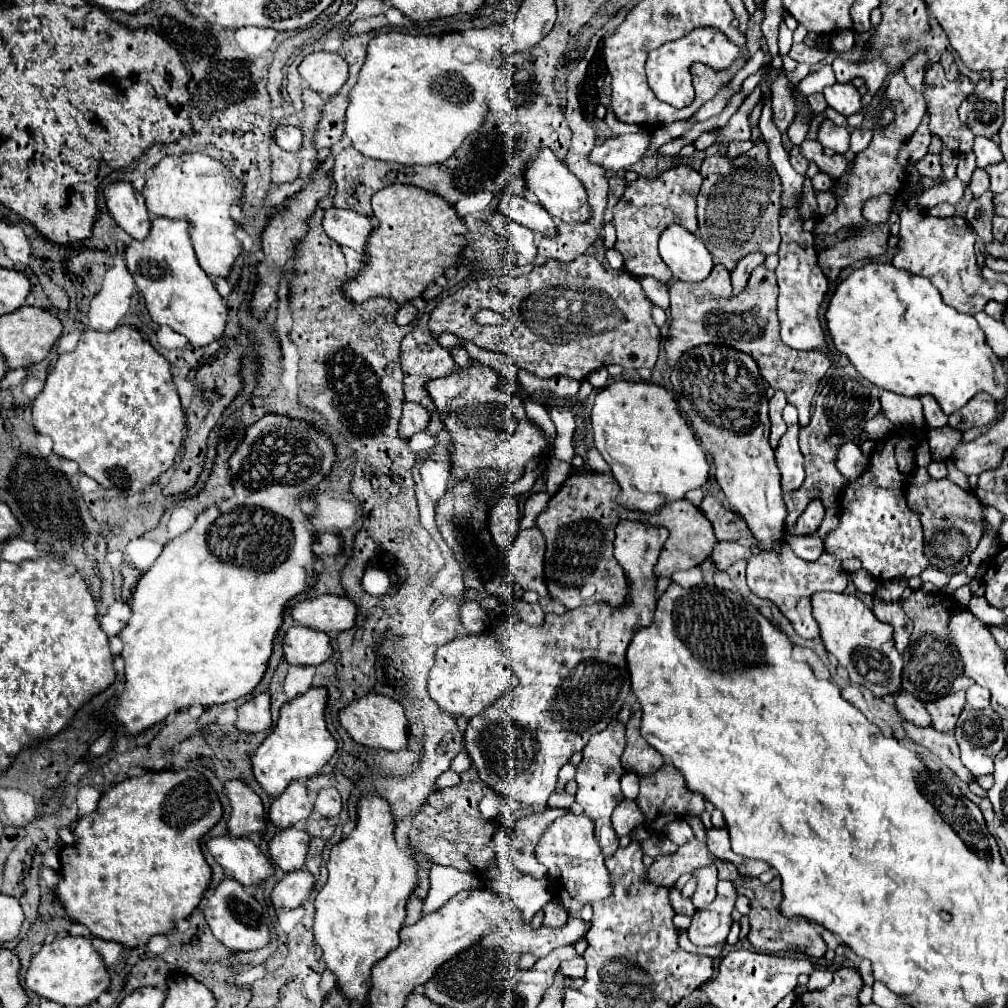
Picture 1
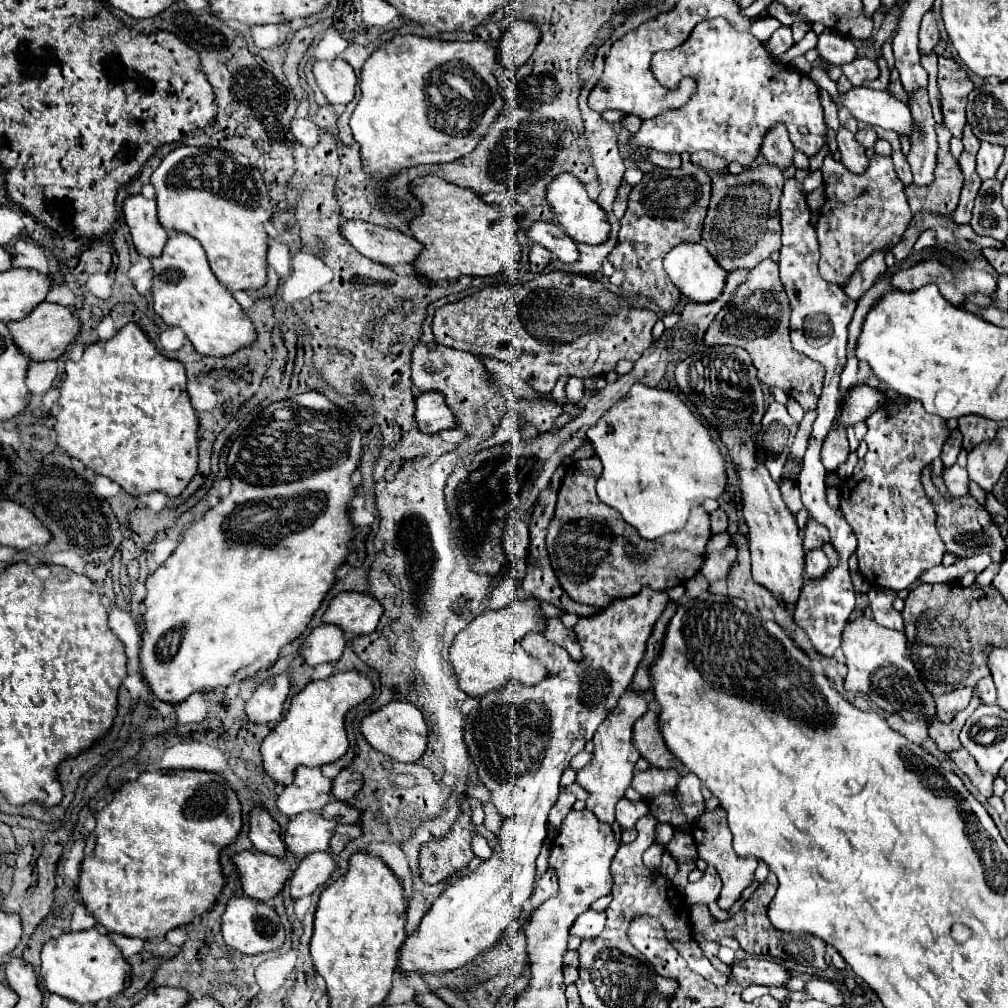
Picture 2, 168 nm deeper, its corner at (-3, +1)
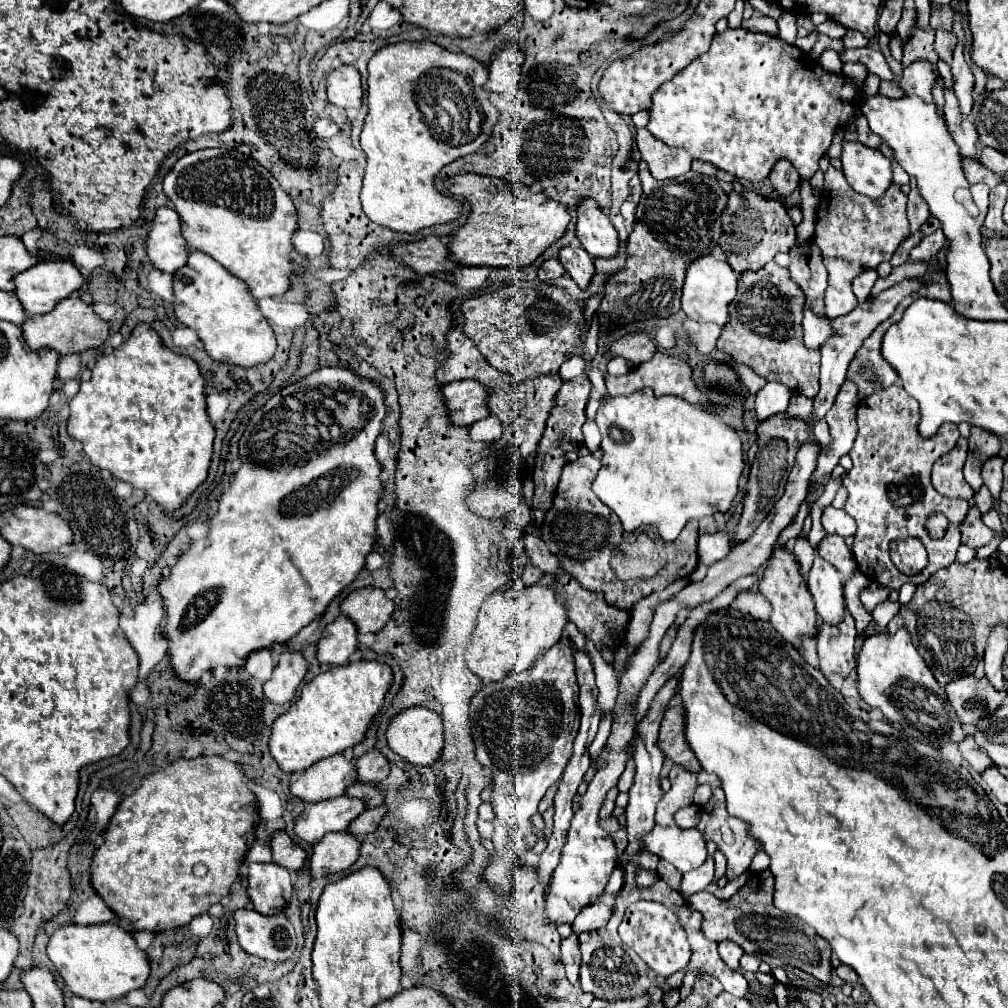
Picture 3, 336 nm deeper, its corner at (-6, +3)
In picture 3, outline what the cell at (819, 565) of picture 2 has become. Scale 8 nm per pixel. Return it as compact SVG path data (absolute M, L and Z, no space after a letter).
M815 556L813 568L807 576L807 586L815 600L817 614L825 622L831 622L831 624L839 622L843 618L845 598L843 598L843 578L835 570L835 566Z

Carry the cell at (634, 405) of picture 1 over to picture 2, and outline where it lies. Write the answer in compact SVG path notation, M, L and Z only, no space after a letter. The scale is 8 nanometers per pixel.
M634 384L634 386L630 388L630 392L628 392L626 398L618 400L612 410L608 410L592 428L588 428L586 436L588 436L588 440L590 440L590 444L592 444L594 452L596 452L596 456L598 456L600 462L602 462L602 472L600 472L600 476L598 476L598 482L596 482L598 498L600 498L604 504L608 504L610 508L618 510L620 516L624 518L624 522L630 524L644 540L658 540L660 536L664 536L664 534L668 534L668 532L682 530L684 524L686 524L686 518L688 518L688 514L690 514L690 510L692 510L694 506L700 506L706 498L714 498L714 500L716 500L716 498L720 498L720 496L724 494L724 490L726 490L726 484L728 484L726 460L724 460L724 456L720 454L718 444L712 440L710 430L692 414L692 410L690 410L672 390L658 390L658 388L648 388L648 386L644 386L644 384Z

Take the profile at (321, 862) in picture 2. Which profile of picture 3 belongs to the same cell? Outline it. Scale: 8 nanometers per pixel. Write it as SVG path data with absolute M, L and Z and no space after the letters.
M347 832L327 834L321 842L313 846L309 858L311 878L327 876L347 870L359 858L359 840Z

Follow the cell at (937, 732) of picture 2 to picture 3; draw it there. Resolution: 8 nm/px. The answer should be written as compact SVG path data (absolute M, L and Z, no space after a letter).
M967 734L965 740L961 740L961 742L957 744L957 748L961 750L963 760L965 760L973 770L981 772L981 770L985 770L987 766L991 766L991 760L989 760L987 754L975 744L975 740L973 740L971 734Z

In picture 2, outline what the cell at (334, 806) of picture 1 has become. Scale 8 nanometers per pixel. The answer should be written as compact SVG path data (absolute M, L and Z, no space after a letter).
M342 768L340 774L334 778L334 786L332 786L332 794L338 800L344 802L352 802L354 794L362 788L362 776L358 772L352 772L348 768Z

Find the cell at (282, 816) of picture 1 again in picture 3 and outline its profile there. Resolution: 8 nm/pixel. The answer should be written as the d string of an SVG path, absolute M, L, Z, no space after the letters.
M335 754L317 760L305 772L295 776L289 790L301 802L313 804L341 796L343 790L351 784L355 784L353 760L345 760L343 754Z

